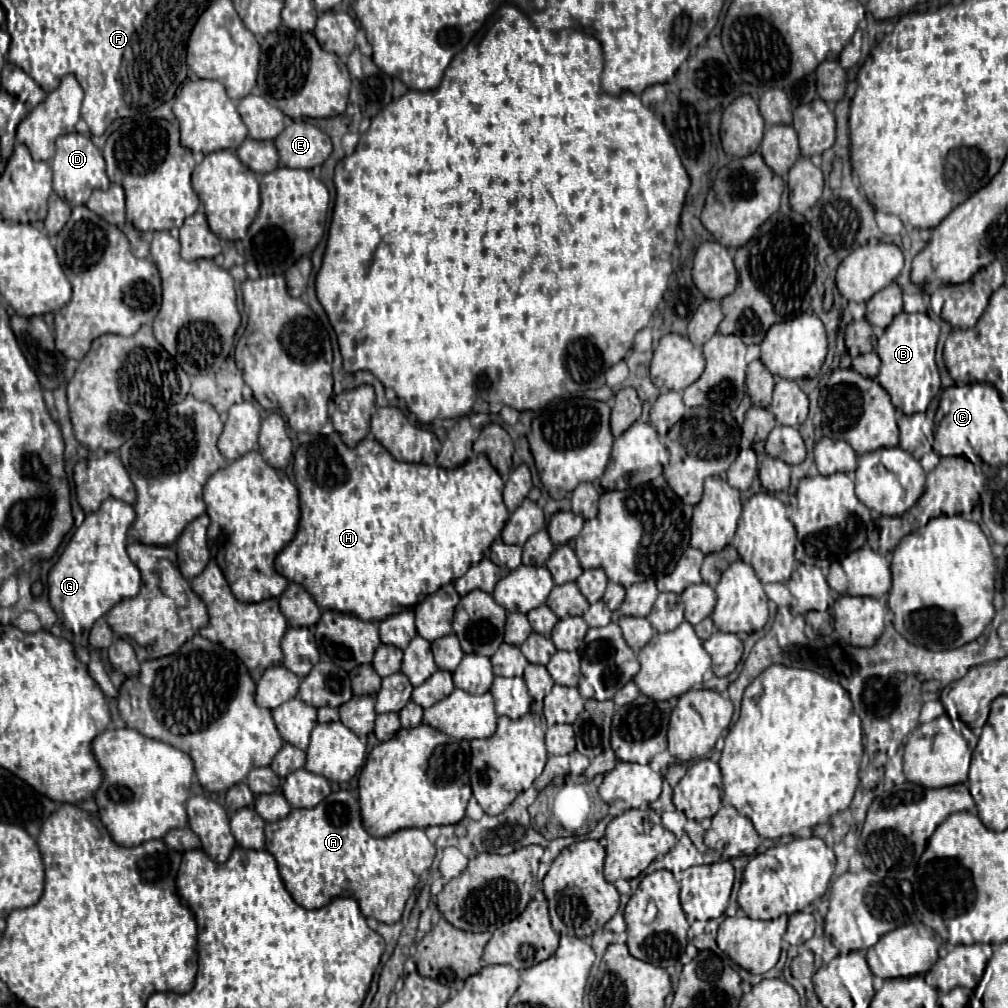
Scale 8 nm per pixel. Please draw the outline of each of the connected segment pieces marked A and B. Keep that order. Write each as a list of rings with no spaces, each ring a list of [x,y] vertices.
[[[348,790],[332,792],[316,808],[294,808],[280,822],[266,826],[266,848],[276,858],[280,876],[292,898],[304,908],[322,908],[334,896],[354,896],[364,916],[374,916],[378,922],[394,924],[404,912],[404,904],[410,898],[420,876],[432,866],[436,848],[428,840],[422,828],[404,828],[386,838],[374,838],[362,828],[358,800]]]
[[[898,314],[894,322],[878,338],[876,354],[882,360],[878,382],[890,394],[892,404],[904,414],[924,412],[930,400],[940,392],[940,376],[934,362],[934,350],[940,326],[928,314]]]

